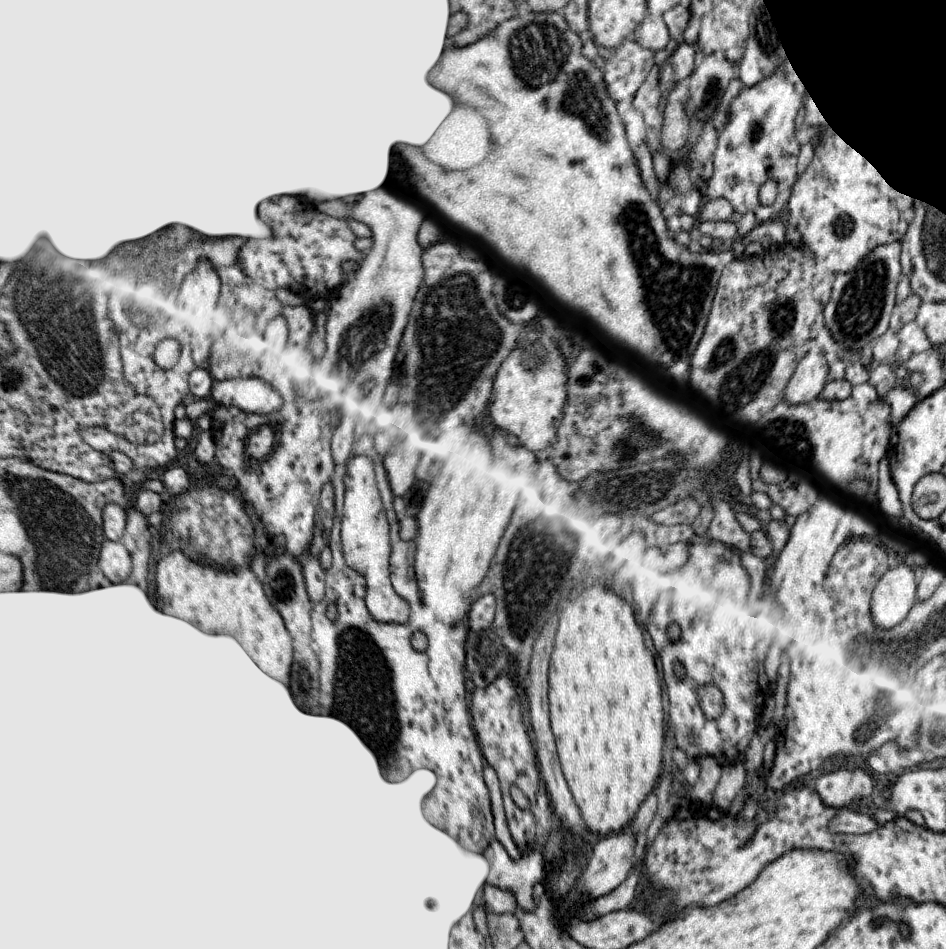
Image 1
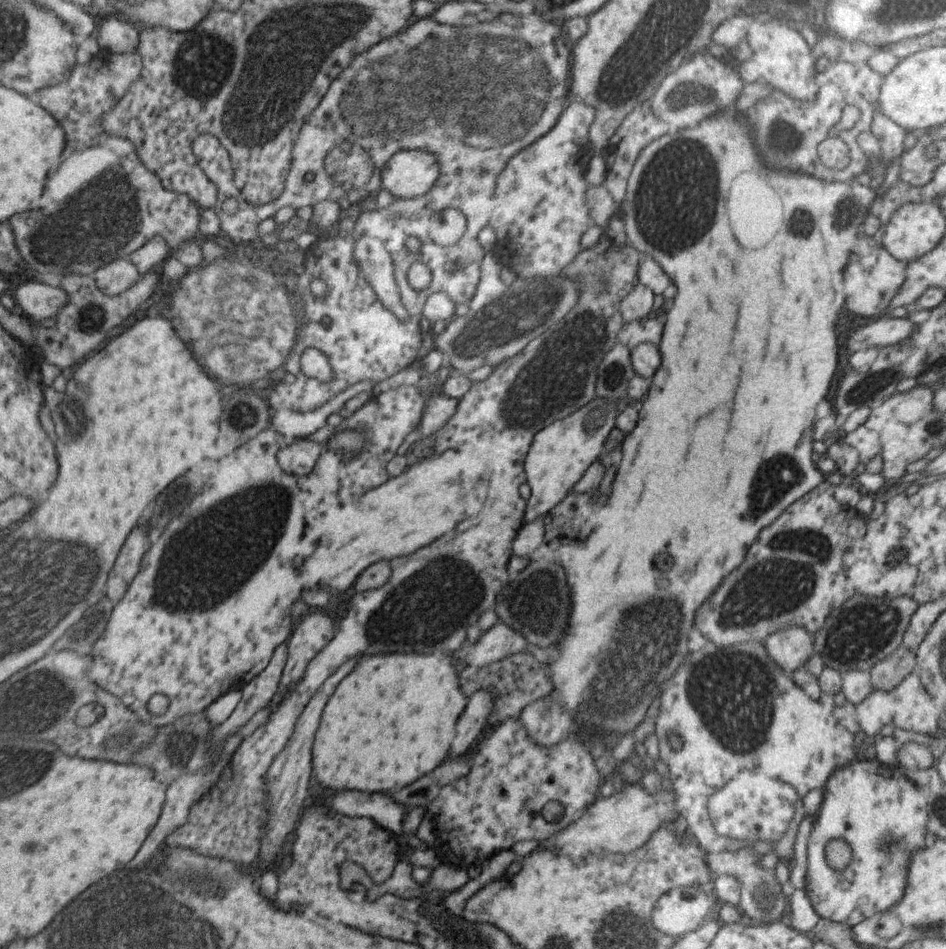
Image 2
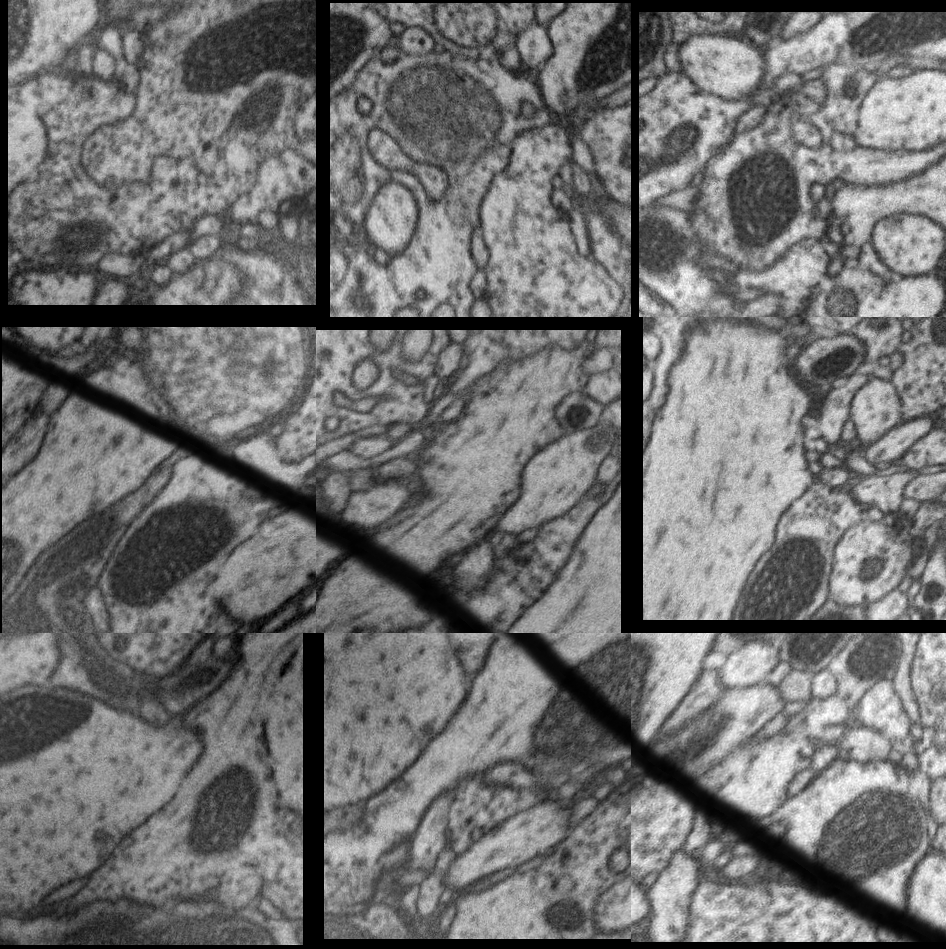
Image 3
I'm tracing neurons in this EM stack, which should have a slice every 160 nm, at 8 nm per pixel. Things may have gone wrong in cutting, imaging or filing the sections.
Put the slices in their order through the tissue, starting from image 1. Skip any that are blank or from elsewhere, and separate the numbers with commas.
1, 2, 3

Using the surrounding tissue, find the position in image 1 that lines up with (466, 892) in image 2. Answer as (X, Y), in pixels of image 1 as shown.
(772, 784)

